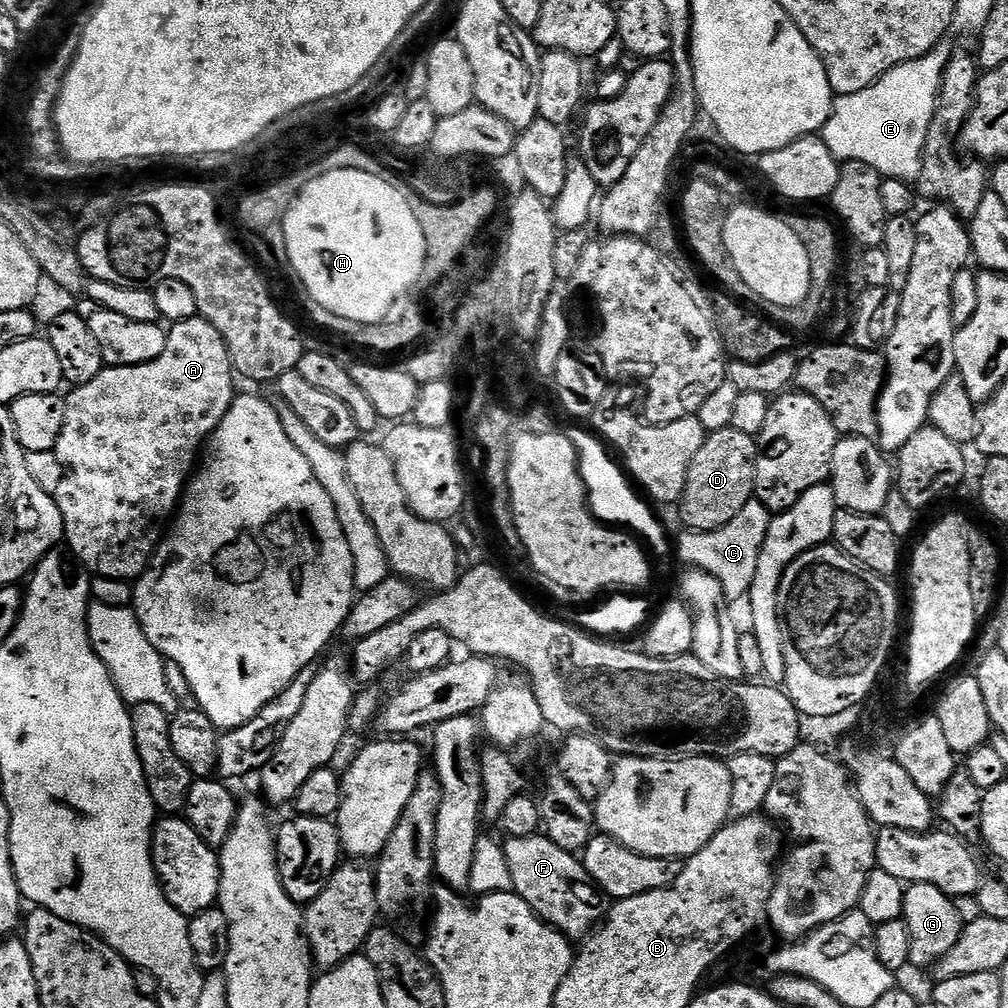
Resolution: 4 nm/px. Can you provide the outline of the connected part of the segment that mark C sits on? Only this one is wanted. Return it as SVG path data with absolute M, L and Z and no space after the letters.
M753 498L749 504L742 506L742 514L726 526L709 532L694 532L684 530L678 544L678 556L688 563L692 570L709 572L718 582L722 582L722 590L727 601L740 601L745 599L754 582L754 570L758 570L758 554L762 550L762 542L766 542L768 527L772 521L773 513L769 512L766 505Z

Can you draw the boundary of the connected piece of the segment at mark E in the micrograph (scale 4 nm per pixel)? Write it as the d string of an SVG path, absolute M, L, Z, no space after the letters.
M941 42L922 58L894 66L894 70L890 70L866 90L858 90L858 94L853 96L836 96L830 118L824 123L822 129L822 139L826 142L830 154L834 154L834 158L841 162L849 160L866 162L866 166L878 170L881 177L889 180L915 182L922 170L926 130L930 130L930 122L934 118L936 109L936 99L940 96L944 71L953 51L953 45Z

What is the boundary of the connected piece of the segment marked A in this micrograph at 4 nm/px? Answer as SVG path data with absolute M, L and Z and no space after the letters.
M199 314L189 320L177 320L167 329L167 334L166 350L162 350L162 354L158 354L158 358L145 364L135 364L135 366L118 366L117 368L105 366L99 374L90 378L90 382L73 387L72 393L66 396L64 400L62 434L58 438L54 451L64 463L65 469L62 482L54 495L62 514L62 522L64 523L63 543L68 544L69 549L67 548L67 551L96 578L104 577L132 582L143 576L145 568L148 567L152 557L156 555L161 539L177 511L185 487L193 475L194 465L197 463L198 453L201 451L202 445L211 437L212 431L219 426L222 418L226 418L233 400L238 395L237 377L234 375L228 347L222 334L218 334L218 330L214 330L210 321L205 320Z

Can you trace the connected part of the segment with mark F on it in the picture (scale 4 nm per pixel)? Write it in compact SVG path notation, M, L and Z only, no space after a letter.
M543 834L526 838L508 838L503 841L506 866L510 866L512 891L532 907L532 911L545 920L569 941L585 939L605 919L605 897L588 879L583 863L573 853L554 846Z

